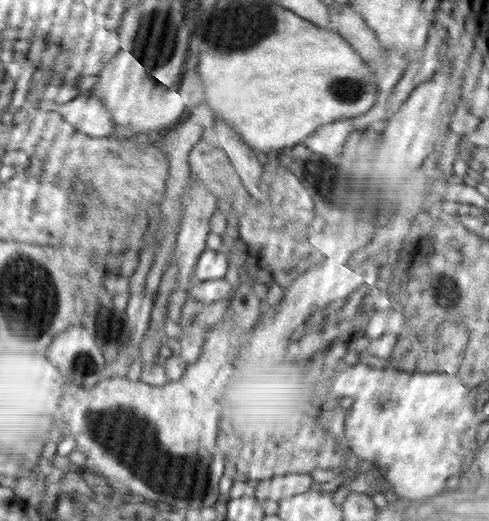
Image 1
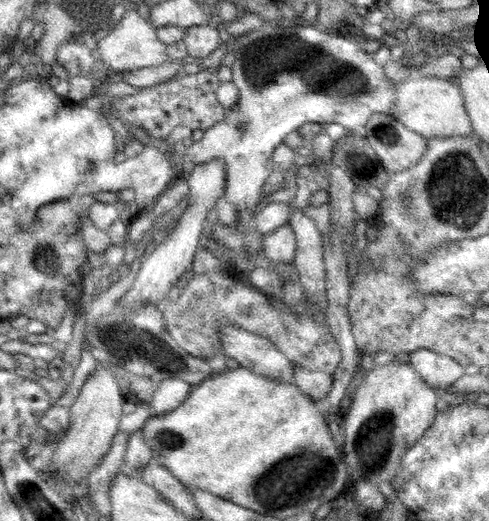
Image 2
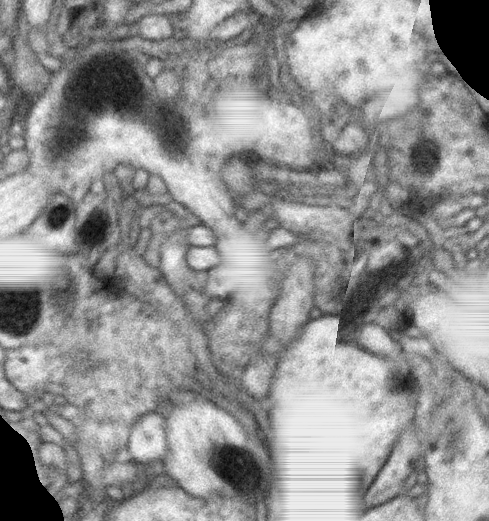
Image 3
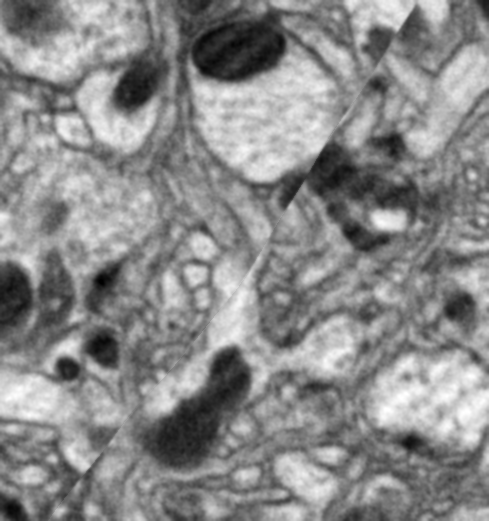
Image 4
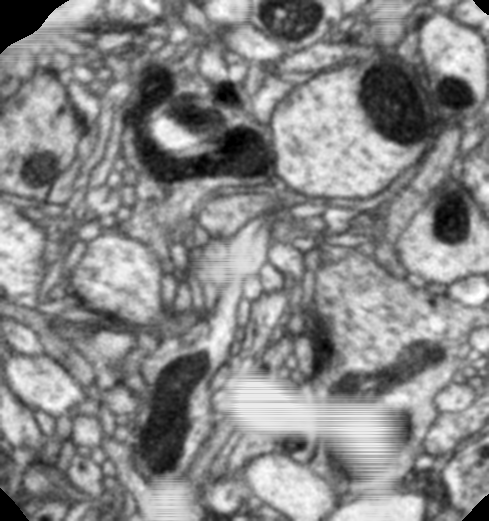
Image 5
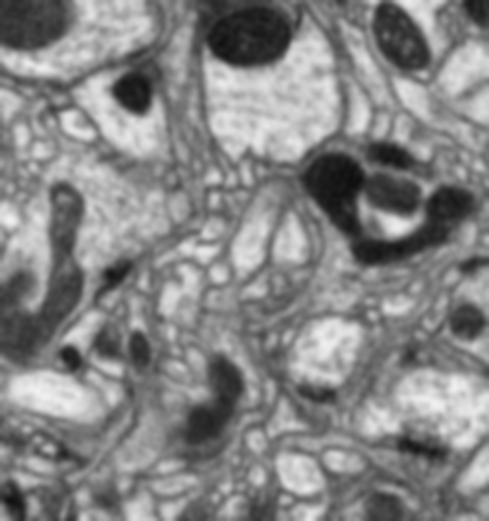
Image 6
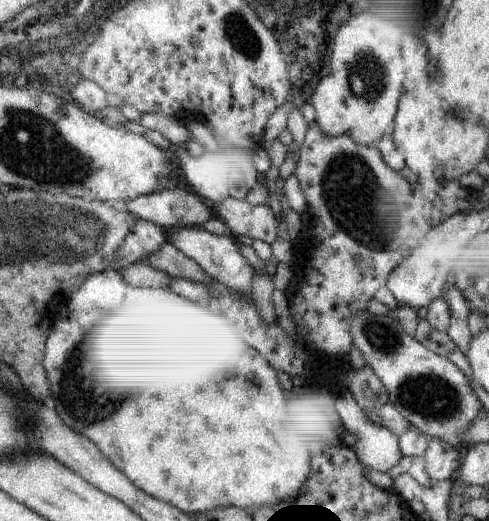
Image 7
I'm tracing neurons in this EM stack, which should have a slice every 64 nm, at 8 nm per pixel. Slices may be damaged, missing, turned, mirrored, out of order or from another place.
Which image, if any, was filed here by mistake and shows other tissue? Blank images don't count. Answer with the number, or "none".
7

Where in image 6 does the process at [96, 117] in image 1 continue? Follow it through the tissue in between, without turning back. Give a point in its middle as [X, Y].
[75, 126]

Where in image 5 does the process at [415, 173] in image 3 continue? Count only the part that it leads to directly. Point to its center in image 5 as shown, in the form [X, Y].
[25, 149]

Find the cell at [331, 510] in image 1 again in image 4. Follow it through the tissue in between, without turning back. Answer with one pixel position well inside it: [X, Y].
[313, 486]

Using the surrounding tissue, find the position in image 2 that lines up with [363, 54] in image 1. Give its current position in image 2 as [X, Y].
[165, 475]

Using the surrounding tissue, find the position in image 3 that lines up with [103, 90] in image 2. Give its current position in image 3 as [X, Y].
[267, 23]

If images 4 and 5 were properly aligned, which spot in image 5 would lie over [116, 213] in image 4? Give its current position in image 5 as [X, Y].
[369, 301]

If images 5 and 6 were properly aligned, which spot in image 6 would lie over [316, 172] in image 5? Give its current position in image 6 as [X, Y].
[270, 129]

